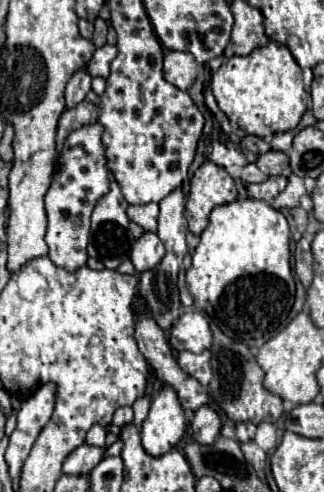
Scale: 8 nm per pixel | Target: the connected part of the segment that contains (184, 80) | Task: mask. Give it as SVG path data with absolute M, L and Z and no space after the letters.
M168 50L164 56L164 78L180 90L188 90L198 74L198 64L190 52Z

